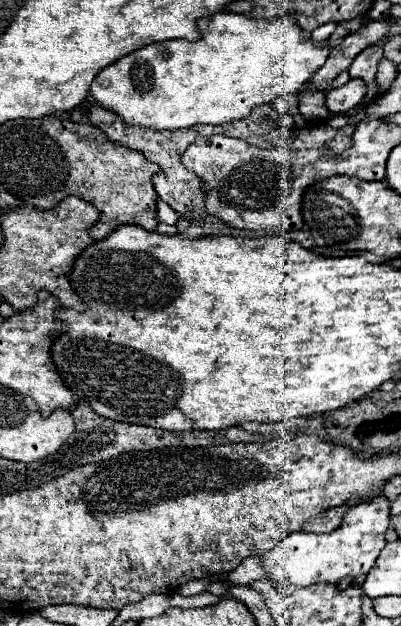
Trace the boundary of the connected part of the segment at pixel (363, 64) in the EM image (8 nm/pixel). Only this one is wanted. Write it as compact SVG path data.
M369 46L365 48L351 64L349 74L351 78L361 78L367 84L367 96L363 98L361 106L369 106L375 102L379 96L379 88L375 86L375 74L377 74L377 64L383 58L383 48L381 46Z

